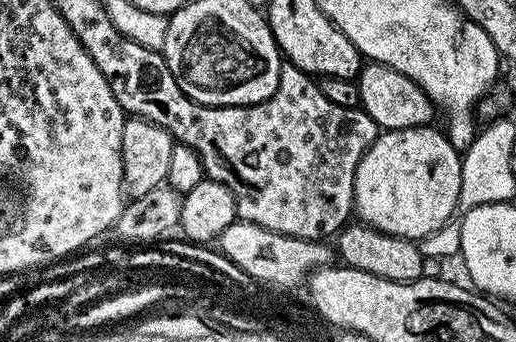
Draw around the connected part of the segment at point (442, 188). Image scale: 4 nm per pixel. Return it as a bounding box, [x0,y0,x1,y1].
[355,127,462,239]

